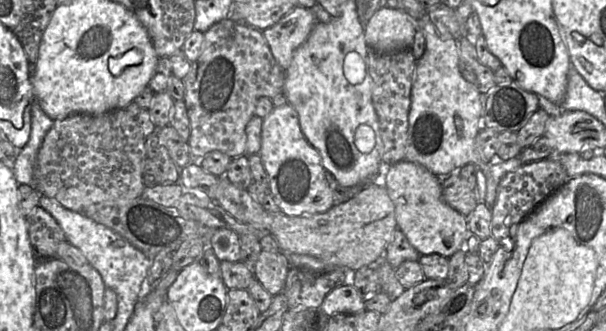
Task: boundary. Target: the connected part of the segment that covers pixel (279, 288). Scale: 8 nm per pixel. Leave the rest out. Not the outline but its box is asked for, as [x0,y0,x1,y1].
[253,250,291,295]

